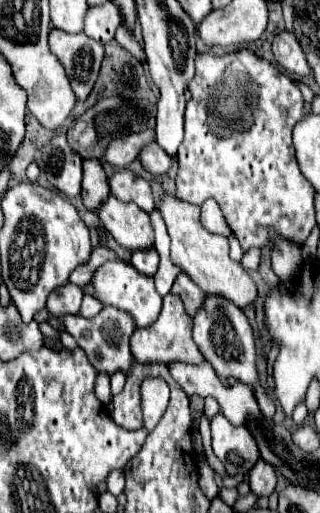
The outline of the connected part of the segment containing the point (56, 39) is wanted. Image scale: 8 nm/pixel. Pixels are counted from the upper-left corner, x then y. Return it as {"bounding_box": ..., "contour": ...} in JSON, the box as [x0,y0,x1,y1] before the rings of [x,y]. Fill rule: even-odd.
{"bounding_box":[49,29,103,101],"contour":[[[51,29],[49,47],[65,67],[77,99],[83,101],[97,81],[103,45],[95,39],[89,39],[85,33],[65,33]]]}

